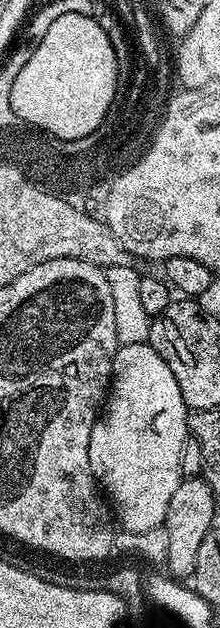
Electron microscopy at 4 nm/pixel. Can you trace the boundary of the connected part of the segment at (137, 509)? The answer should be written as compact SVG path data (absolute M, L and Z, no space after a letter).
M131 343L130 345L122 345L118 348L113 359L113 374L111 376L111 384L107 390L107 400L104 402L103 408L100 410L98 419L96 423L94 423L93 430L91 431L89 458L91 459L91 471L93 472L93 477L96 479L98 486L100 486L103 490L104 496L107 498L108 504L111 506L112 512L115 514L119 525L119 520L121 520L121 525L123 527L122 530L124 530L125 533L150 533L152 529L159 529L164 526L165 516L167 515L167 503L171 503L171 495L175 492L175 487L179 487L179 483L182 479L181 468L179 467L179 454L183 451L183 443L185 442L185 438L189 436L189 414L190 410L187 408L183 395L179 391L179 383L175 383L175 375L171 375L171 367L167 367L167 363L163 363L163 359L157 354L157 352L155 352L152 345L148 343Z

